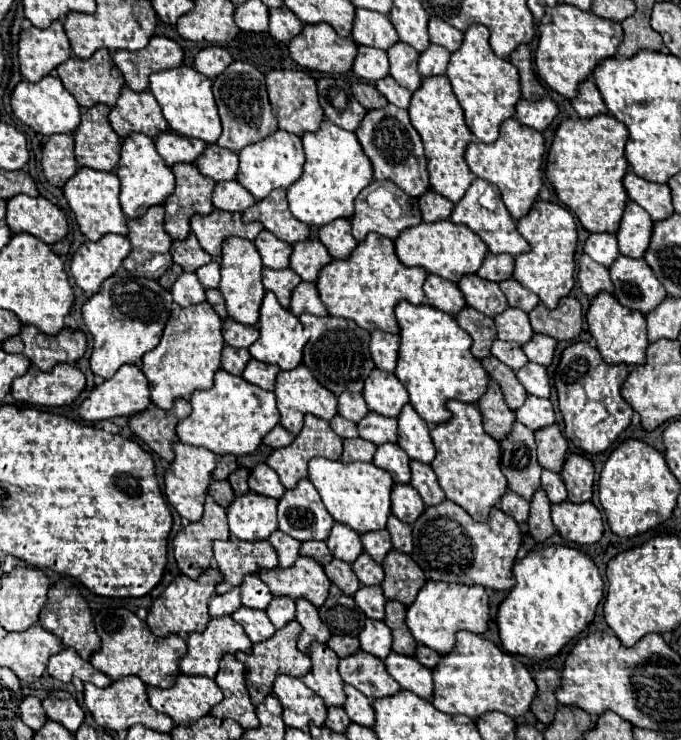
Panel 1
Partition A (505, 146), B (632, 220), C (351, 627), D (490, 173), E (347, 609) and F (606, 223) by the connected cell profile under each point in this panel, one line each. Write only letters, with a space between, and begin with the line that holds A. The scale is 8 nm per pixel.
A D
B
C E
F

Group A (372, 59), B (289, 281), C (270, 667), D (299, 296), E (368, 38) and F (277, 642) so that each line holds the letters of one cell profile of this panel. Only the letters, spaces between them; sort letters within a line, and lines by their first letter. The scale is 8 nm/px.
A
B
C F
D
E

